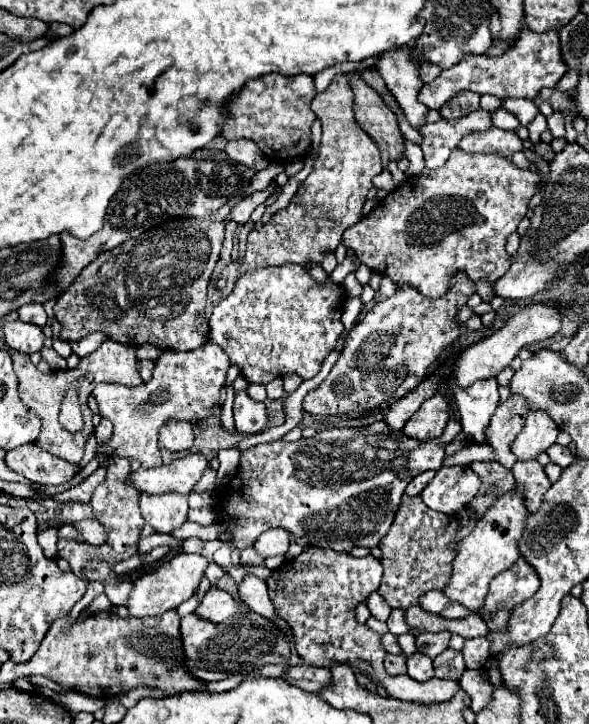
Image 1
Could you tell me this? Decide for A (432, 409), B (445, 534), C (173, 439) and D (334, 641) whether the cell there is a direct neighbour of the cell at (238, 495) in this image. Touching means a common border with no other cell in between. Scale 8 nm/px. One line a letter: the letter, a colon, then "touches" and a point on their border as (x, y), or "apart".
A: touches (427, 439)
B: touches (392, 522)
C: apart
D: touches (330, 549)

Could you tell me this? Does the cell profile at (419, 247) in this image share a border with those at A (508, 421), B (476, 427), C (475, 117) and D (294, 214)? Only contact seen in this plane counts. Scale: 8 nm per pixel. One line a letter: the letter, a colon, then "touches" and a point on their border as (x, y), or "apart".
A: apart
B: apart
C: touches (444, 162)
D: touches (349, 227)

